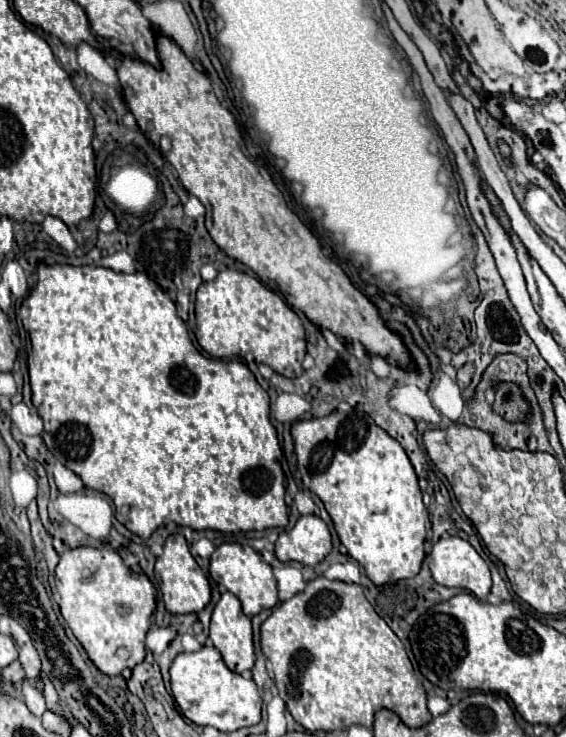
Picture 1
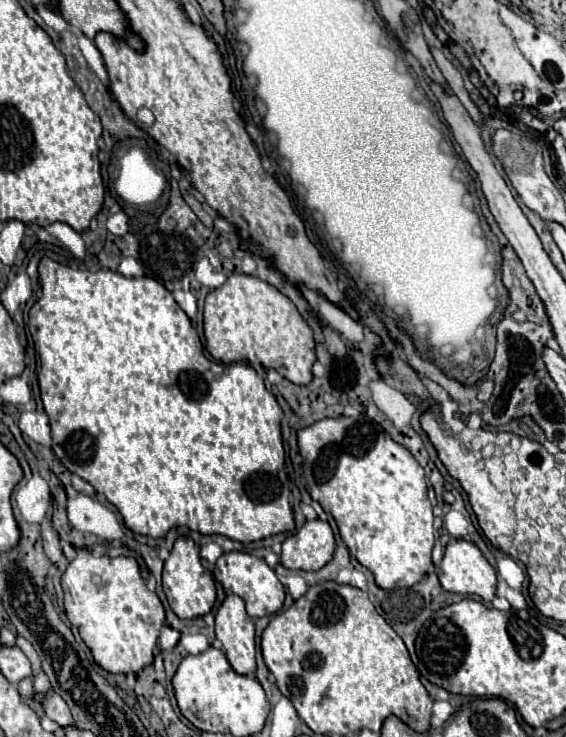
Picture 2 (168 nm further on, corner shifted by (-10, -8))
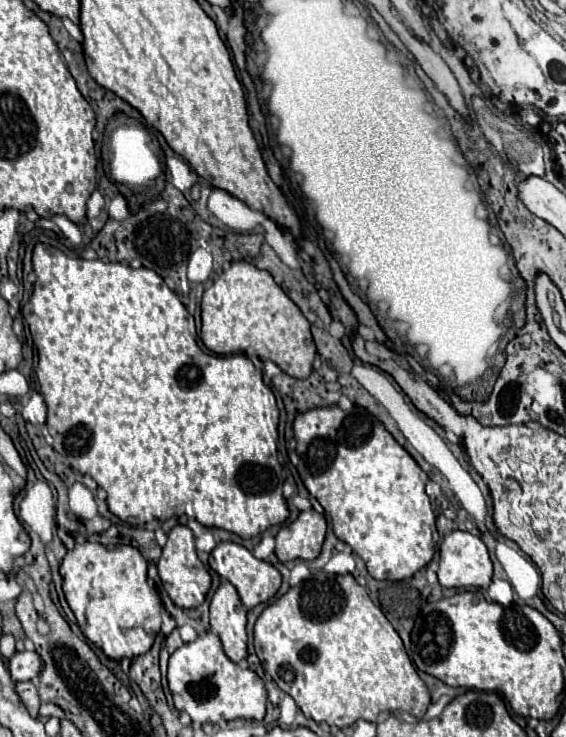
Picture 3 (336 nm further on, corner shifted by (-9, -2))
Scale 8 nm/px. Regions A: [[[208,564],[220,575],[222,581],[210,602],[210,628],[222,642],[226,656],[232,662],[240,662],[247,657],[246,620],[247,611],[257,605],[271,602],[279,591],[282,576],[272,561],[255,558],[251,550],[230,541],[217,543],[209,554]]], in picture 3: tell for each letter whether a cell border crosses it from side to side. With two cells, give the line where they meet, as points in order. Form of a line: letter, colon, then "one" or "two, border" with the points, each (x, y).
A: two, border (222, 580), (224, 578), (234, 586), (241, 603), (248, 609)

